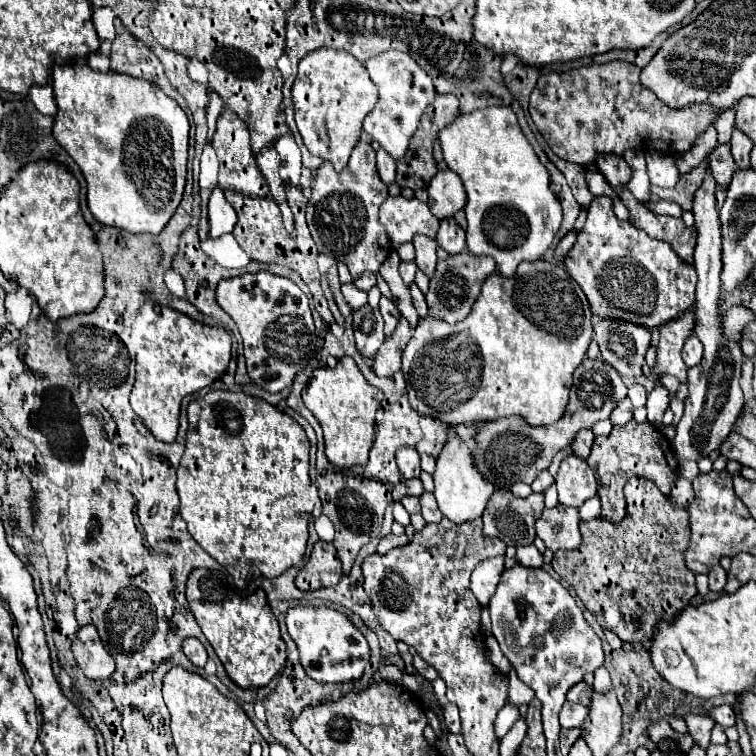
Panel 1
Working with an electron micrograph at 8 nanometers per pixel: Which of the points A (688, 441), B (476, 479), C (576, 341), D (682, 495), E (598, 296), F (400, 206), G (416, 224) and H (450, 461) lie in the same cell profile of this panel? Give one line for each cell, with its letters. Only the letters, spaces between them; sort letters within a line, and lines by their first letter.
A
B H
C
D
E
F G

